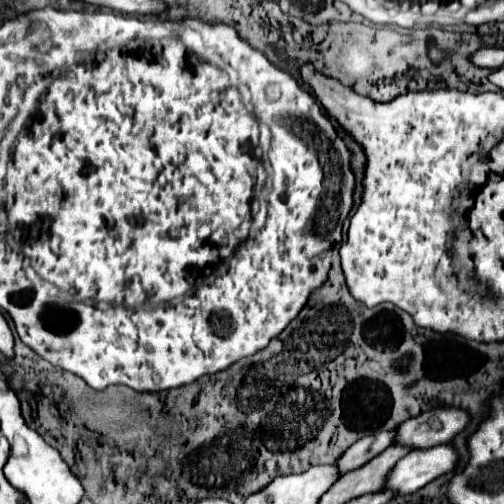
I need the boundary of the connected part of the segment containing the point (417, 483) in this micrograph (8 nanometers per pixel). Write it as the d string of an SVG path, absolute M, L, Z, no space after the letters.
M439 444L427 450L413 450L407 454L407 458L401 458L395 464L385 488L391 488L397 496L413 494L435 478L451 472L457 462L459 454L453 444Z

